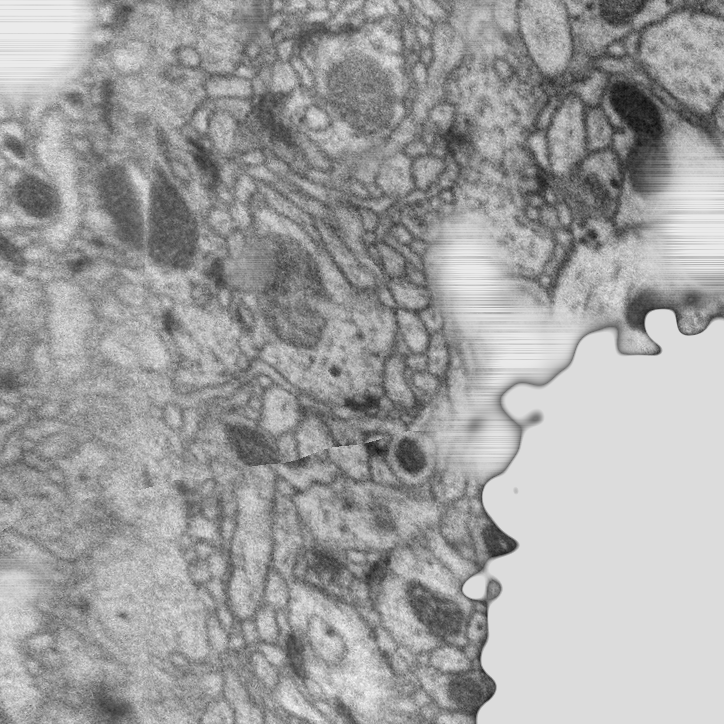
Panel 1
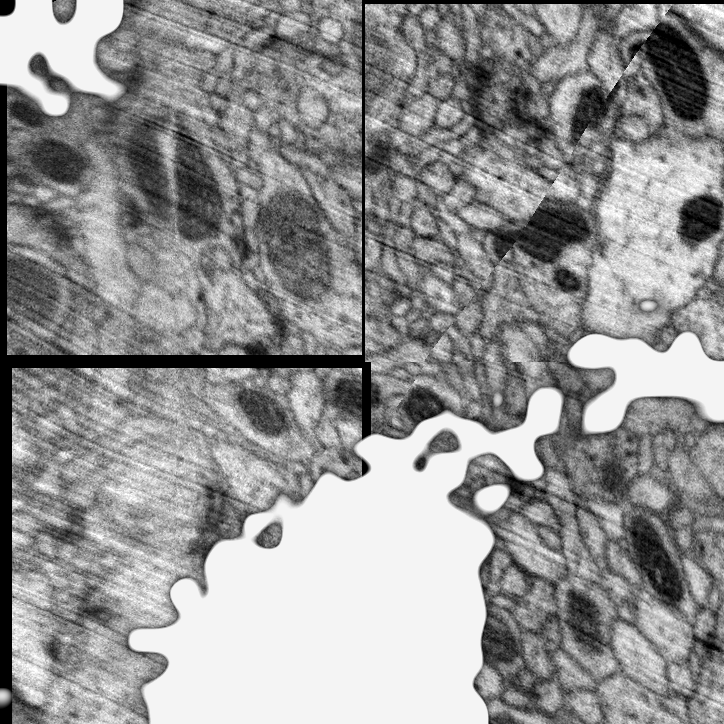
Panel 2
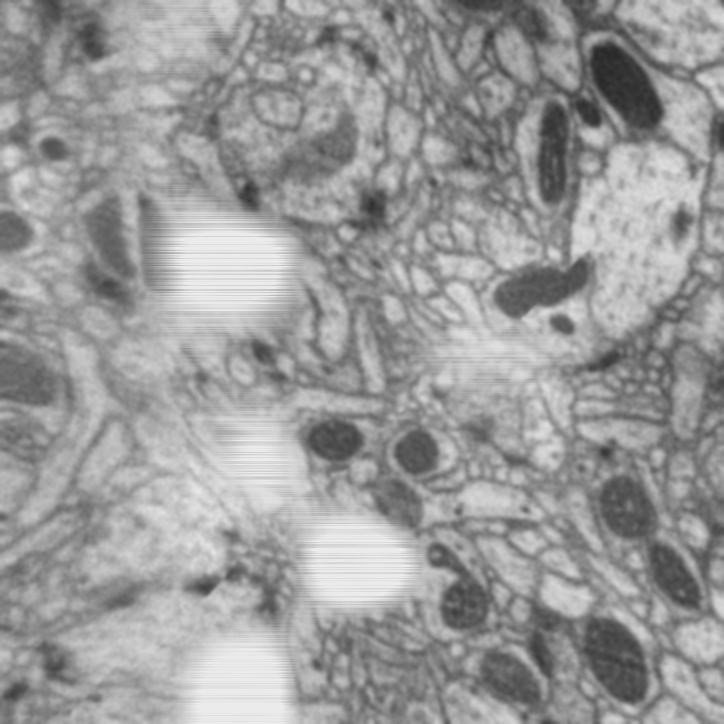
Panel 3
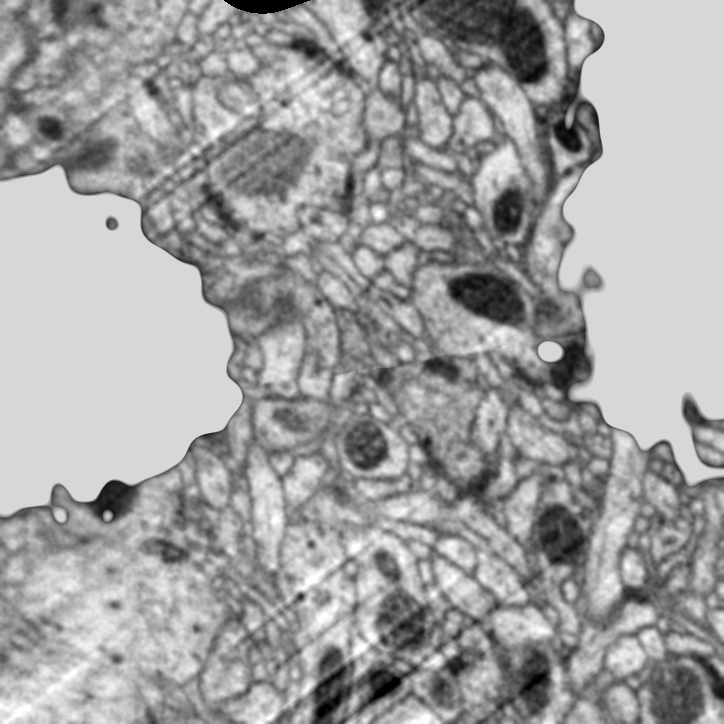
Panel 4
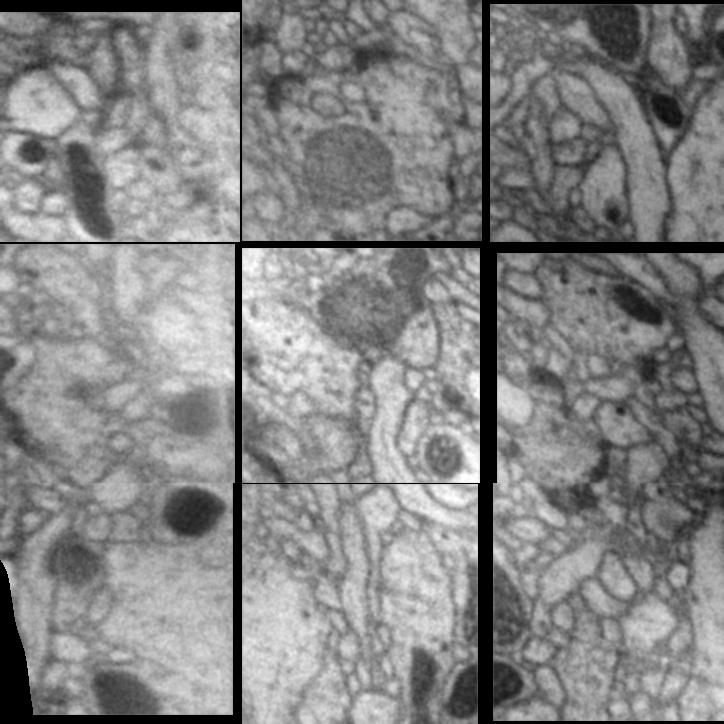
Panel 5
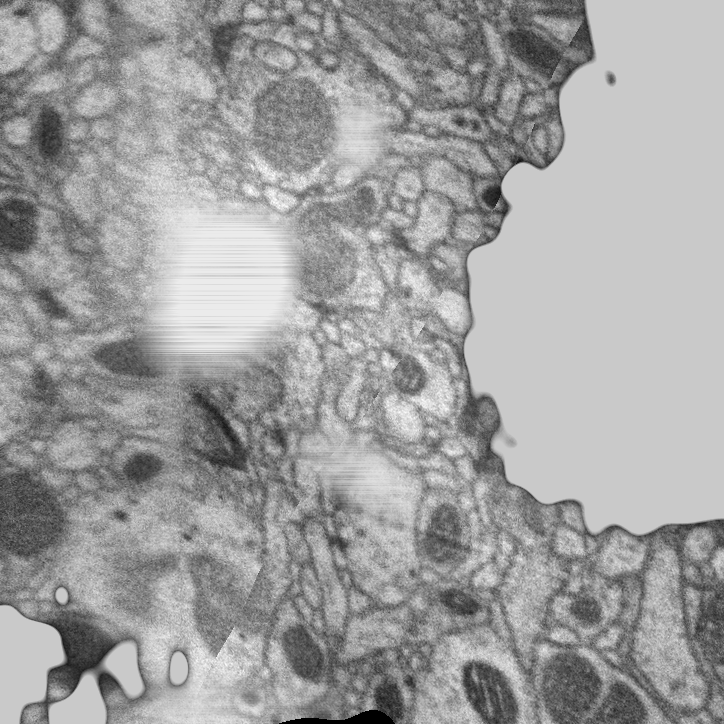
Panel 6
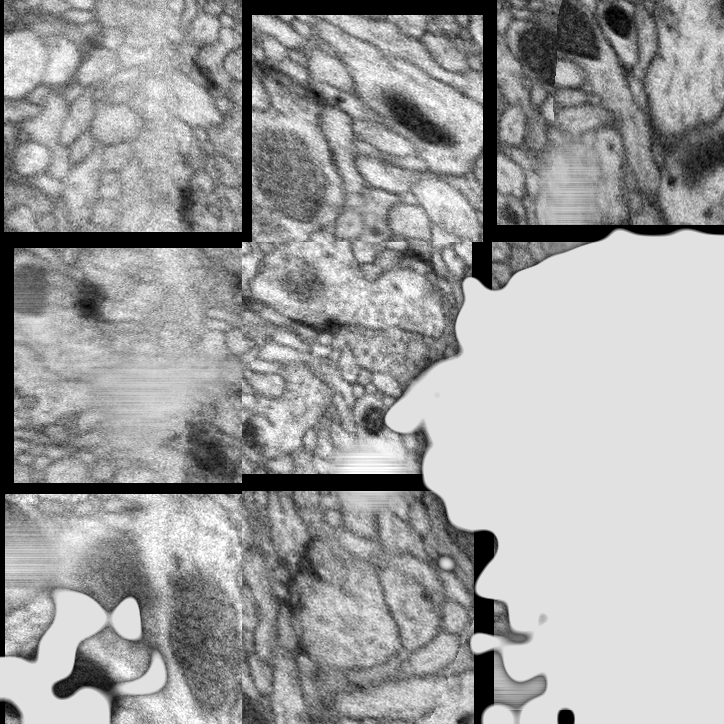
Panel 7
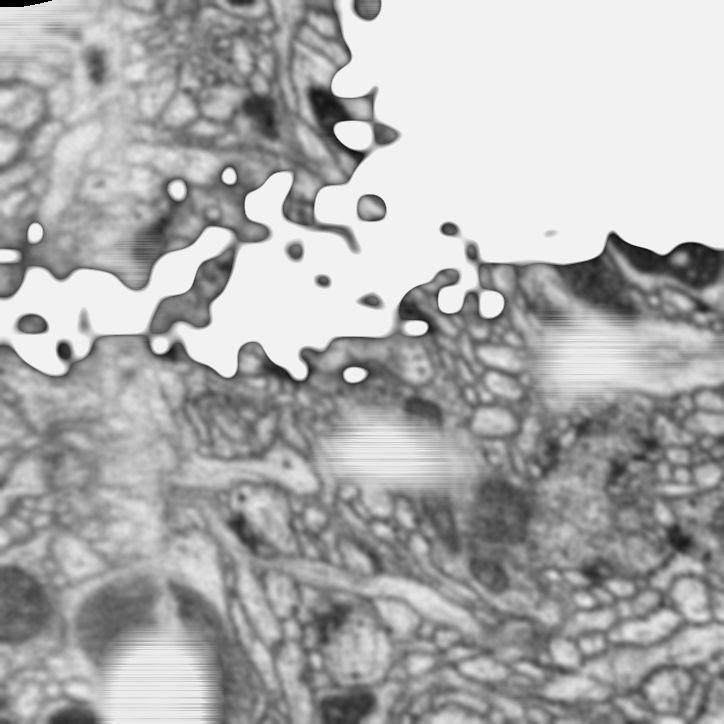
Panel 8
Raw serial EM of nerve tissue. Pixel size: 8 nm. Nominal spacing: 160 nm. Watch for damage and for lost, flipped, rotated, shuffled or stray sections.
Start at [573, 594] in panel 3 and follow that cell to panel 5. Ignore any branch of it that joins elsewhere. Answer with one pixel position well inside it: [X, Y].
[652, 620]

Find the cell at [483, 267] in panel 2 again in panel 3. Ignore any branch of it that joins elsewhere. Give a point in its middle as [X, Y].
[464, 295]

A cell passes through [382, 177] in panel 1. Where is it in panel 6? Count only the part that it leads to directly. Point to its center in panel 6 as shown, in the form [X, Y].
[442, 29]

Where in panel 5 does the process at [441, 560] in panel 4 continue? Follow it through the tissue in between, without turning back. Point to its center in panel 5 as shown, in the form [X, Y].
[601, 601]

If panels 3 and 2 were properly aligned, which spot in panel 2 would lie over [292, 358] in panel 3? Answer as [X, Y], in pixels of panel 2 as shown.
[295, 306]

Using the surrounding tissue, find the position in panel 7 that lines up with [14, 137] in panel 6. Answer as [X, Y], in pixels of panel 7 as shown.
[15, 164]

